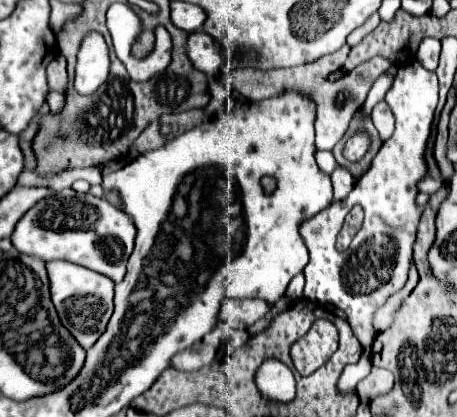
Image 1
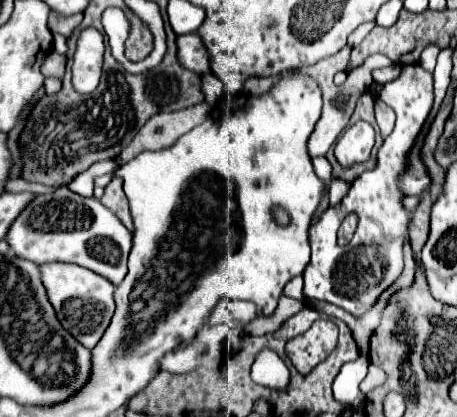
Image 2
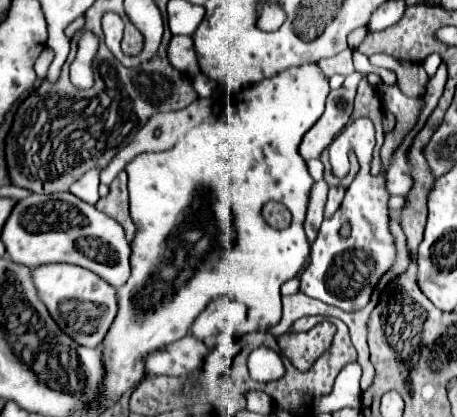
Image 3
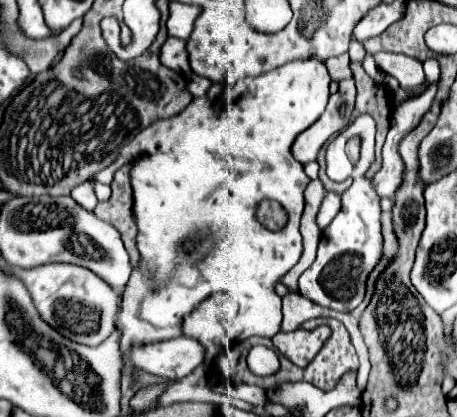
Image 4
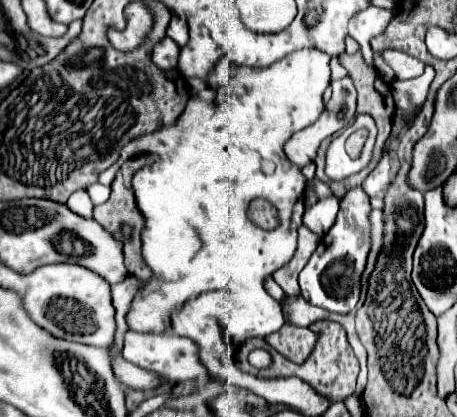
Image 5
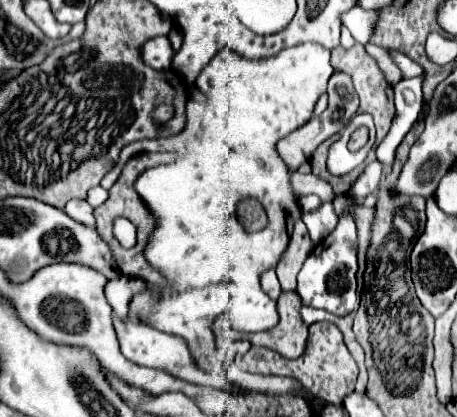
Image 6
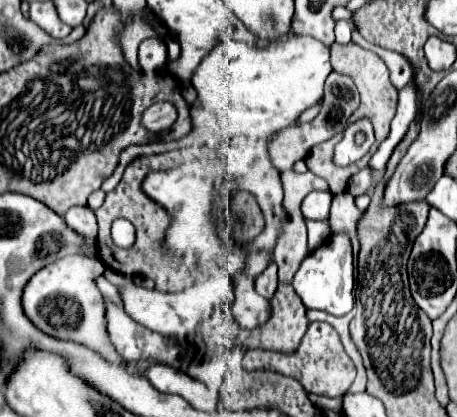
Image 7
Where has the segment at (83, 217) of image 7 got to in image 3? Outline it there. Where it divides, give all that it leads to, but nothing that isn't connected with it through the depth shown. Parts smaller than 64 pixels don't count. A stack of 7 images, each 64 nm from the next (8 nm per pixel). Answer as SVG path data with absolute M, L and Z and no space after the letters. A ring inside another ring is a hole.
M99 168L89 170L70 187L70 192L83 201L95 205L100 198L98 194L100 172Z

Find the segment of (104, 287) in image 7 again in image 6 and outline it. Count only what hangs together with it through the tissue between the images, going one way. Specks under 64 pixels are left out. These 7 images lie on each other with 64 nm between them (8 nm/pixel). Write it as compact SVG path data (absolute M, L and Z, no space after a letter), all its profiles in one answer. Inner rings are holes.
M118 276L116 280L108 280L106 282L106 300L112 306L112 310L118 316L128 318L128 304L130 298L144 290L146 284L140 278L128 278L128 276Z

